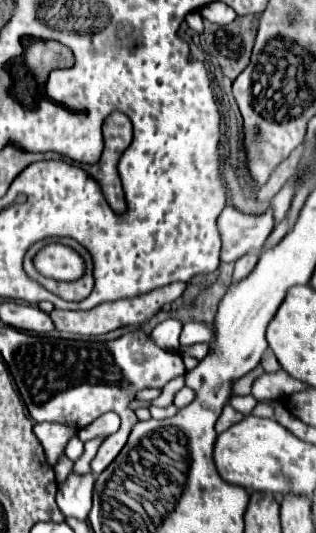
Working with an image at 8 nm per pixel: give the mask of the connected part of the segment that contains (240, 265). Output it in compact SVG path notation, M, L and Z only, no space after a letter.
M249 251L245 257L237 259L235 261L235 273L233 273L233 281L241 281L243 277L247 277L253 267L257 265L257 259L259 259L259 251Z

